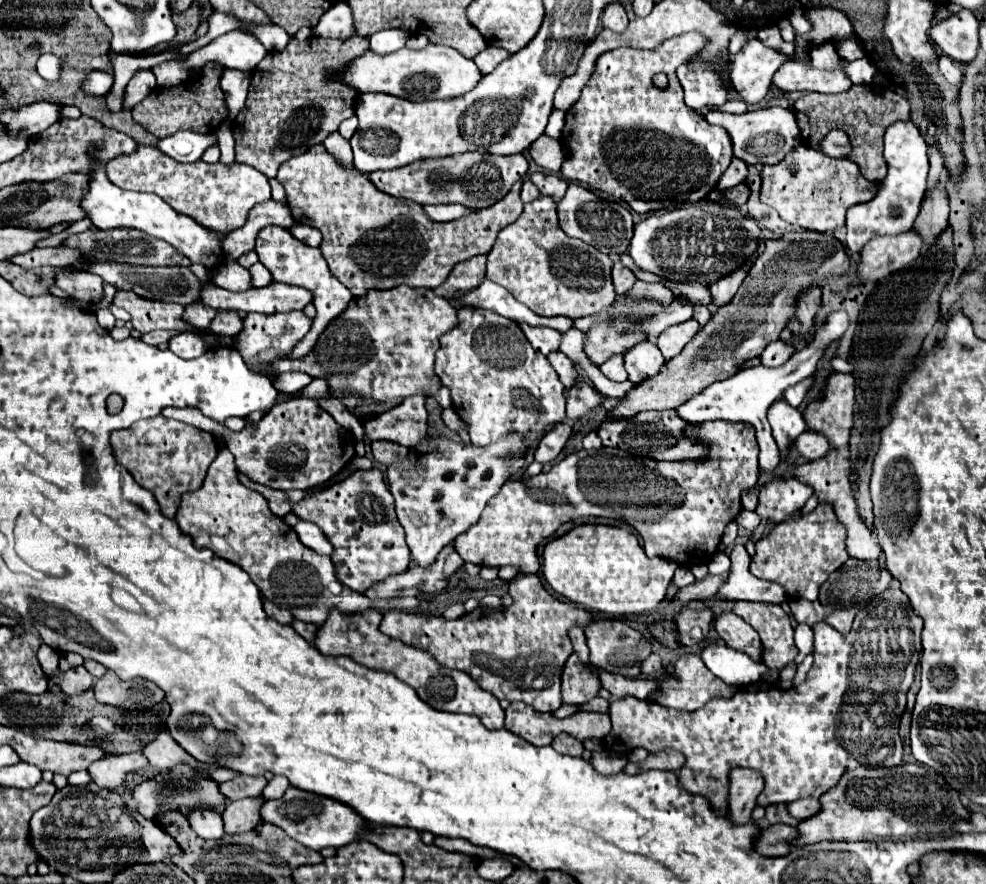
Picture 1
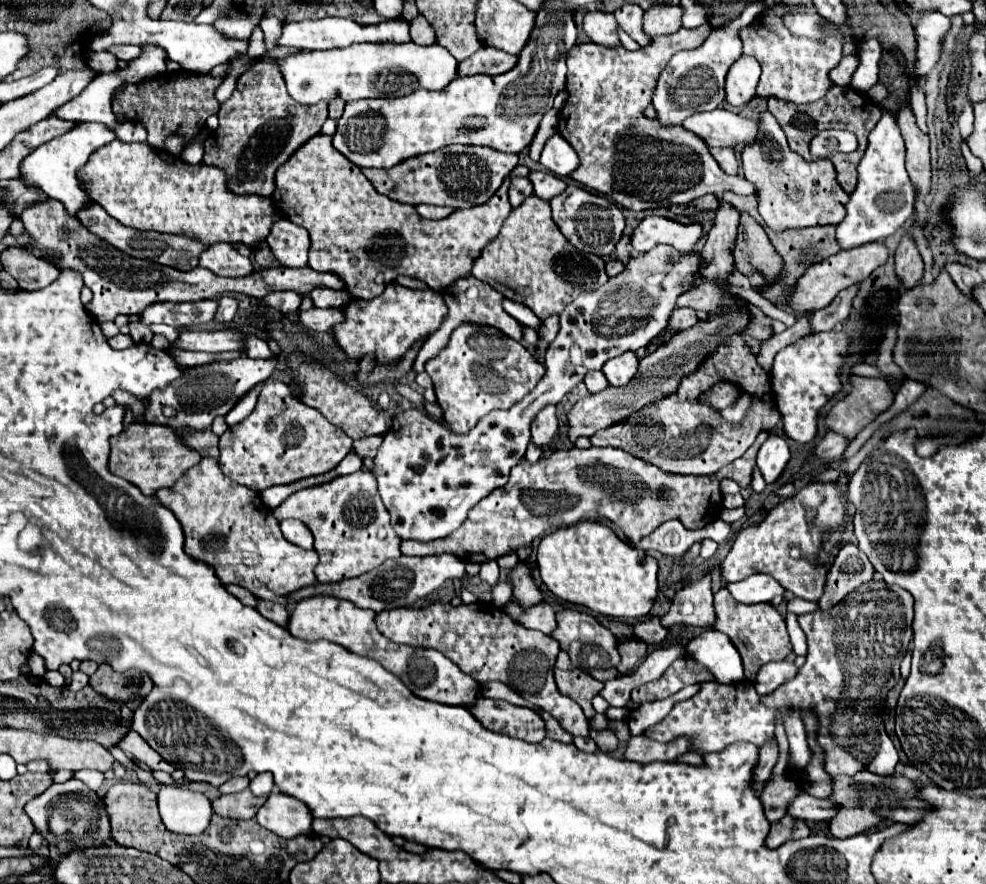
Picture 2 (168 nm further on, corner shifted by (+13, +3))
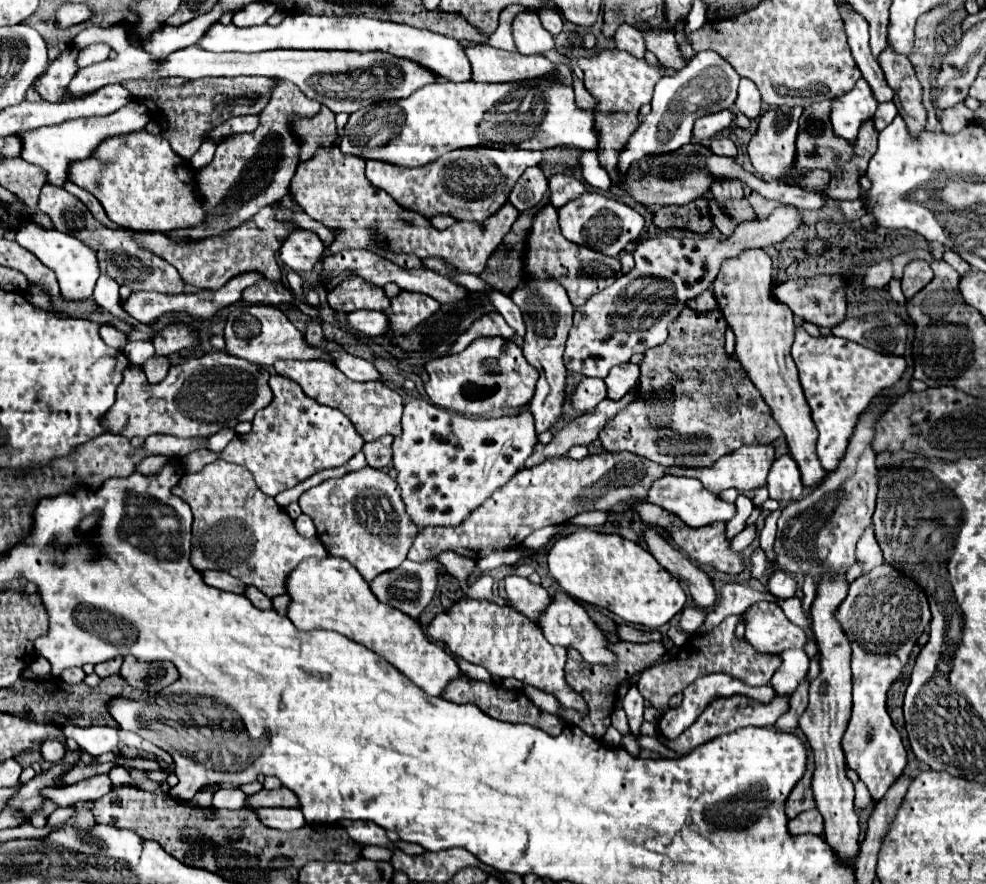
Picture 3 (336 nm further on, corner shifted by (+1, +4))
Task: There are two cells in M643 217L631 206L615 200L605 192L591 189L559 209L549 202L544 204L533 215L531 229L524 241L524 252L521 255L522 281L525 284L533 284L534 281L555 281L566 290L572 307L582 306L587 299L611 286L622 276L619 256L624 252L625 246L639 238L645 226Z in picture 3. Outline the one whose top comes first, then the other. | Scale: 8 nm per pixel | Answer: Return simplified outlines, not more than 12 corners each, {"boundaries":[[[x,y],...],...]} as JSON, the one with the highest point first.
{"boundaries":[[[591,189],[558,209],[565,239],[612,257],[643,217]],[[549,202],[524,241],[522,281],[574,308],[622,276],[619,257],[564,238]]]}

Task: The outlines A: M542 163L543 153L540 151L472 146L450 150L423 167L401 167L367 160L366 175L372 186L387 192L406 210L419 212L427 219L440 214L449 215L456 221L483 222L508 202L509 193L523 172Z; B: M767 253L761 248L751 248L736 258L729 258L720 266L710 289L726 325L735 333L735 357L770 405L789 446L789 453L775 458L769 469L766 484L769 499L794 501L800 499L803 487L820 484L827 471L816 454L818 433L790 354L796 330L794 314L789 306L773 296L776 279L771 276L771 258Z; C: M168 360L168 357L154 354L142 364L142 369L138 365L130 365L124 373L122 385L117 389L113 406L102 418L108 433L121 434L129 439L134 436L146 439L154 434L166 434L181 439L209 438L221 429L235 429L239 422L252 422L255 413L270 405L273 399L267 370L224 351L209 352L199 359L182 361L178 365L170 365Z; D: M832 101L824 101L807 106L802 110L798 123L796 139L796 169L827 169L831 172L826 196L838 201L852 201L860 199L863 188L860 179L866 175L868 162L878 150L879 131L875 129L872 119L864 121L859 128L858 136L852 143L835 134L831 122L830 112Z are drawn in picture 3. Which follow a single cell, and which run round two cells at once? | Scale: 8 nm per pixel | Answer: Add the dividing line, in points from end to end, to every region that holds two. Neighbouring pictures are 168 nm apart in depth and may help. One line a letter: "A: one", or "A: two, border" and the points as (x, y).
A: one
B: two, border (788, 454), (796, 463), (800, 472), (800, 480), (804, 486)
C: two, border (171, 365), (166, 376), (153, 384), (145, 378), (142, 369)
D: one

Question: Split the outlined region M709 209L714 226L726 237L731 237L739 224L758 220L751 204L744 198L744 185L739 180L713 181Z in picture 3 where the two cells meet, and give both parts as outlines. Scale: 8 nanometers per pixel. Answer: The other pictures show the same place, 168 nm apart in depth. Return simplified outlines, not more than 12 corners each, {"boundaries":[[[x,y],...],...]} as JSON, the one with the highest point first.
{"boundaries":[[[739,180],[713,181],[709,196],[719,206],[744,197]],[[709,196],[714,226],[731,237],[739,224],[758,220],[744,197],[722,207]]]}

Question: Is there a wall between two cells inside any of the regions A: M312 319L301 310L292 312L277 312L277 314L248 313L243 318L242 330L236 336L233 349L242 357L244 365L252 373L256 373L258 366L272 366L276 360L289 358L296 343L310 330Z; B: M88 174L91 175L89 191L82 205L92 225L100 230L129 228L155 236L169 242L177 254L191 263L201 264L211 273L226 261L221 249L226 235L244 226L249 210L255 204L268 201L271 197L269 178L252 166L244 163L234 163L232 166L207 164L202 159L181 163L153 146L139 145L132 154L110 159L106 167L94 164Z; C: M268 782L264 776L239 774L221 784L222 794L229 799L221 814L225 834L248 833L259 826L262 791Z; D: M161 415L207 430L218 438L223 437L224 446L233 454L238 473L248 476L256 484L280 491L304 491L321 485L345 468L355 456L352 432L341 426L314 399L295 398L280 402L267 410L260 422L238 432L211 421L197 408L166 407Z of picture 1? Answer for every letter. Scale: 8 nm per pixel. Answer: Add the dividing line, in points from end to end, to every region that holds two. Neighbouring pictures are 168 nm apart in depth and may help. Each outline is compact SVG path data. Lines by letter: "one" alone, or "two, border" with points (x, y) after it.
A: one
B: two, border (106, 167), (104, 170), (107, 177), (117, 186), (156, 193), (177, 212), (226, 234)
C: two, border (261, 798), (246, 796), (229, 801)
D: one

